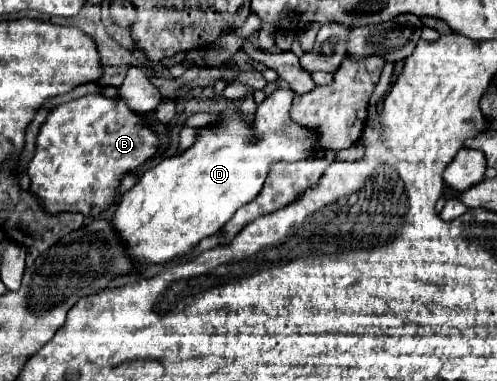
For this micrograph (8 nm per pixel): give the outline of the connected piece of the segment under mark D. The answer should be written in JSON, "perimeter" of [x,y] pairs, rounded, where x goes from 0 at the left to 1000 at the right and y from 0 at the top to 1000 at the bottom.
{"perimeter":[[[555,234],[539,260],[531,260],[519,276],[511,328],[495,328],[483,312],[479,281],[463,270],[459,286],[443,297],[443,318],[435,328],[398,344],[394,375],[382,391],[322,423],[314,438],[294,449],[262,501],[245,512],[221,585],[225,596],[233,596],[241,627],[258,638],[258,659],[266,680],[274,680],[274,690],[282,690],[290,711],[302,696],[326,696],[346,680],[378,669],[410,622],[423,622],[443,596],[451,596],[479,543],[507,528],[523,507],[531,470],[539,459],[539,433],[563,423],[579,423],[579,428],[608,423],[628,407],[636,386],[636,354],[632,344],[584,318],[588,255],[592,244],[584,234]]]}

